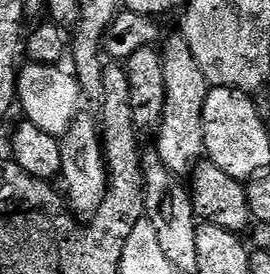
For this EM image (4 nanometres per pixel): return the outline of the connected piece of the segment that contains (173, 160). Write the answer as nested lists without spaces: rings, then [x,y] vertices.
[[[174,34],[160,53],[163,82],[165,83],[165,105],[162,108],[157,132],[157,157],[174,176],[185,178],[192,173],[194,165],[202,157],[205,150],[203,138],[203,106],[207,102],[210,90],[209,79],[199,70],[199,62],[195,62],[195,54],[191,54],[191,46],[187,46],[185,37]]]

